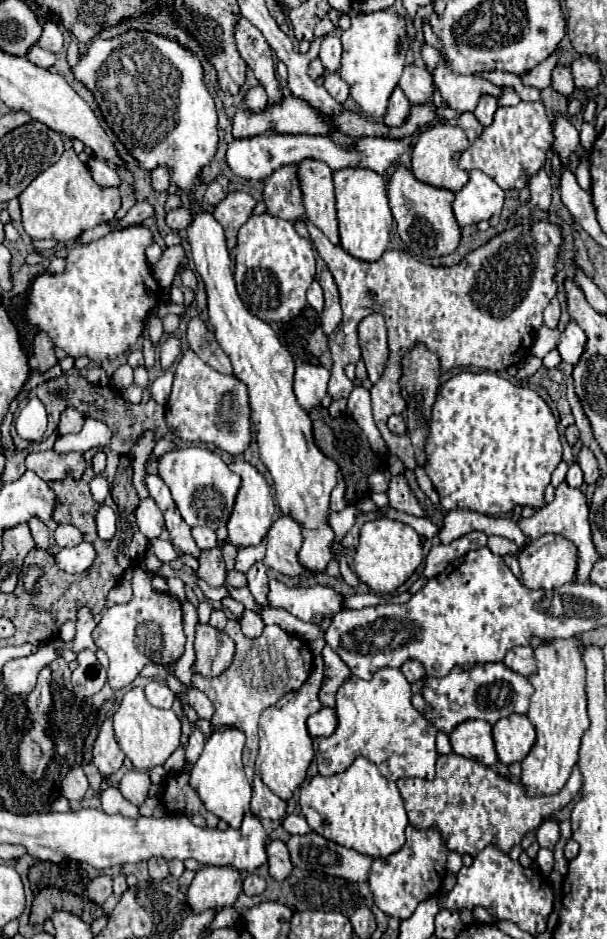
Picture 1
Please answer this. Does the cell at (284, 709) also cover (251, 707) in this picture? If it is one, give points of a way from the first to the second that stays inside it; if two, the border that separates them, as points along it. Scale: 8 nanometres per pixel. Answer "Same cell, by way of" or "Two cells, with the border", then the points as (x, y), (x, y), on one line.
Two cells, with the border (259, 736), (259, 720), (264, 709), (267, 709), (270, 705), (275, 705), (276, 701), (279, 701), (280, 697), (283, 697), (286, 693), (301, 687)

